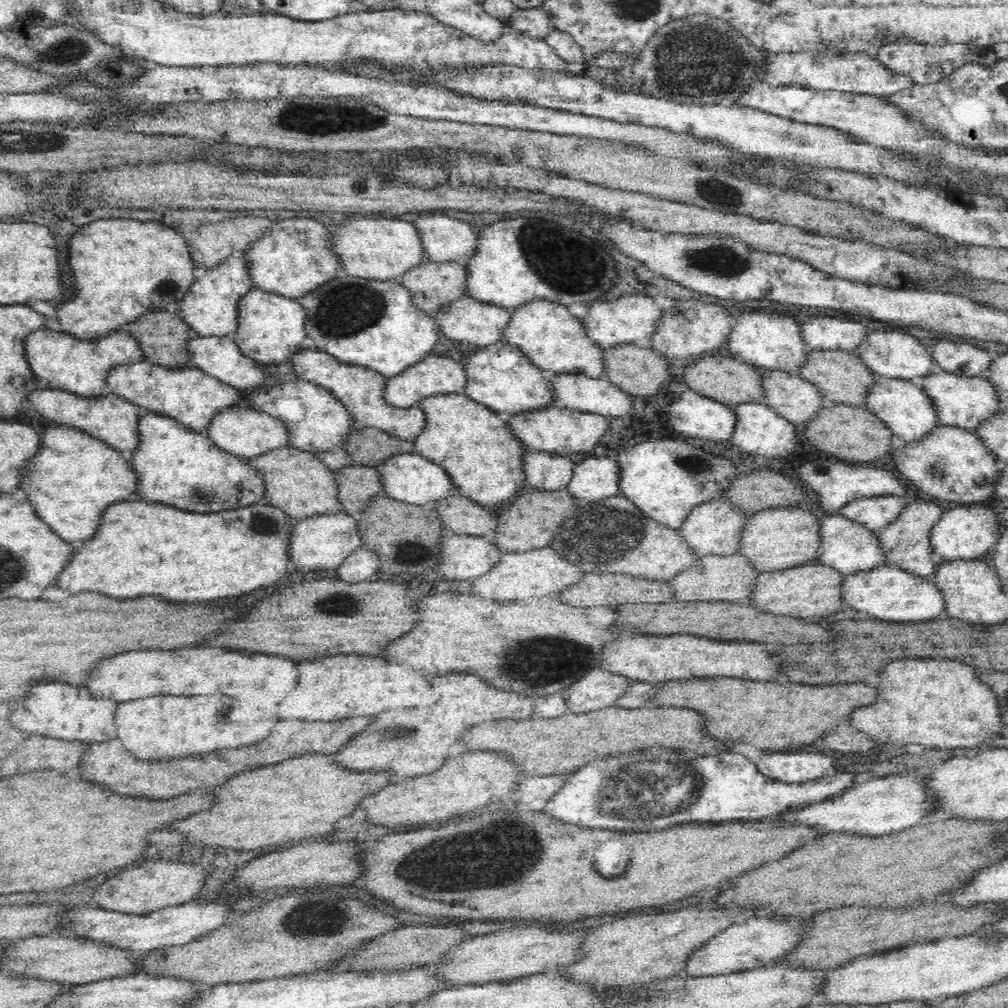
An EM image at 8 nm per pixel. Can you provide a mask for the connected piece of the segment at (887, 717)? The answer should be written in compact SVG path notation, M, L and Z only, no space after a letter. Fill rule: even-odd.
M896 658L887 662L880 670L880 688L876 702L858 708L850 714L850 724L862 730L878 744L900 742L900 744L924 744L934 749L974 748L976 744L990 740L1002 730L998 720L998 704L994 692L980 682L975 668L957 660L936 660L934 658Z

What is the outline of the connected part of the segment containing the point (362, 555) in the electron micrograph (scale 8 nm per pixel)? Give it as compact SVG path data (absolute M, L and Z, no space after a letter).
M358 548L348 554L336 568L337 578L344 582L362 582L375 574L379 566L379 559L374 552Z

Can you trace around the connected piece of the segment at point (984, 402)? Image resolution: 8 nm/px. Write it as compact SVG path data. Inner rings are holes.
M935 369L924 376L923 384L922 391L934 405L938 424L942 426L958 426L974 431L978 428L978 424L982 424L982 420L986 420L988 416L1000 411L998 397L990 381L984 375L980 377L958 376L952 372Z

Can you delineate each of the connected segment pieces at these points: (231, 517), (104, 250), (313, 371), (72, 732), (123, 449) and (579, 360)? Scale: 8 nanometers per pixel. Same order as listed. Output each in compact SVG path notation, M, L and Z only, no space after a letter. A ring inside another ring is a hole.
M144 500L116 502L110 504L102 514L94 538L84 542L84 546L72 554L74 558L66 562L58 574L56 587L70 590L72 594L102 592L110 598L136 598L154 594L166 602L194 602L246 594L274 584L288 570L287 541L292 523L294 521L286 513L265 503L234 512L198 516L192 512L186 514L176 508L166 508L166 504L146 504Z
M108 218L108 220L94 220L86 226L82 226L78 232L74 232L72 240L70 240L70 270L72 270L72 278L74 278L74 286L76 287L76 298L70 302L64 302L60 308L57 308L59 330L64 331L68 335L80 340L94 340L100 336L106 336L112 330L125 329L130 322L136 321L138 316L152 312L152 310L164 310L166 305L182 301L186 297L190 284L194 282L194 261L190 258L187 240L180 233L174 232L172 227L162 226L160 222L142 222L142 220L118 220L118 218Z
M306 348L296 349L289 360L291 370L296 372L298 378L326 388L342 407L350 413L350 418L355 425L378 428L403 441L414 441L424 428L423 414L420 407L412 405L408 408L390 406L385 400L383 389L386 384L385 376L368 367L357 364L343 363L326 352L312 352Z
M38 684L30 688L28 698L18 702L18 708L10 716L10 724L24 732L24 738L42 734L60 741L102 743L116 738L114 700L94 700L84 686L74 688L68 684Z
M36 388L26 399L36 412L46 416L48 420L58 422L56 425L82 429L87 435L119 450L122 454L132 454L138 446L137 425L143 411L118 395L105 392L96 397L84 397L60 389Z
M550 300L528 301L527 304L520 305L519 308L512 310L511 320L502 330L502 341L510 343L511 346L518 347L535 368L542 369L546 374L570 373L582 374L590 378L603 377L603 349L601 349L583 331L583 322L567 310L564 304L559 304Z

